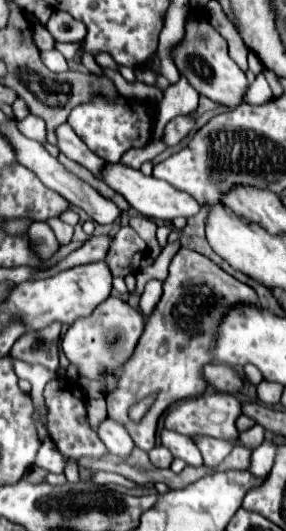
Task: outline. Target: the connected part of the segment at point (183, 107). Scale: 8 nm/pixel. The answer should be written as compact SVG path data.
M181 76L179 82L171 84L163 94L163 100L157 104L157 120L155 120L157 134L171 118L193 114L197 110L197 100L199 100L199 94L191 88L185 76Z

